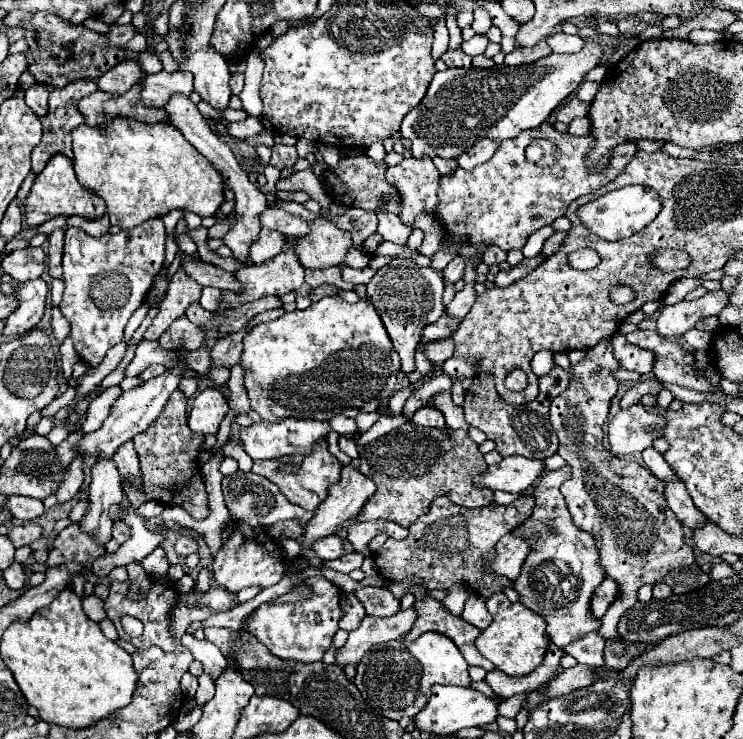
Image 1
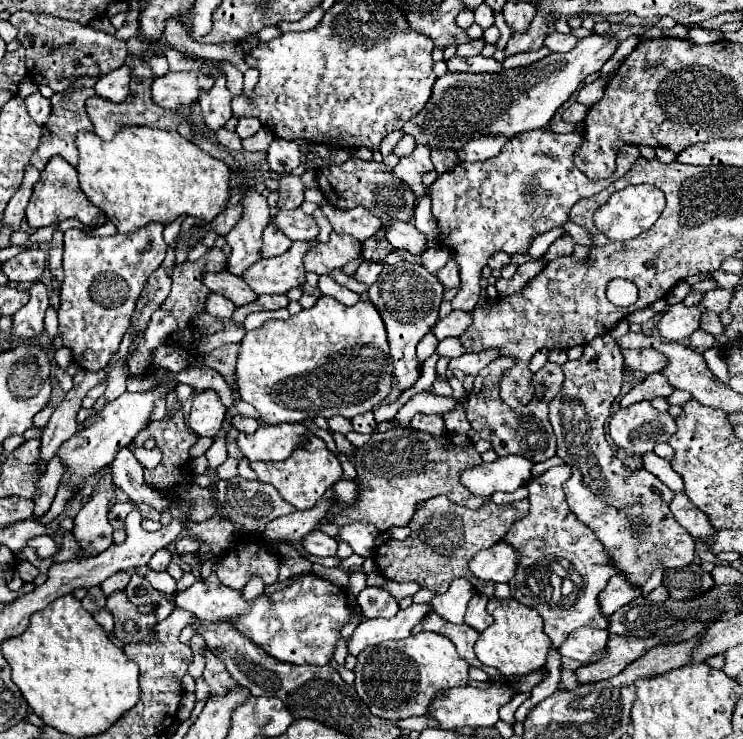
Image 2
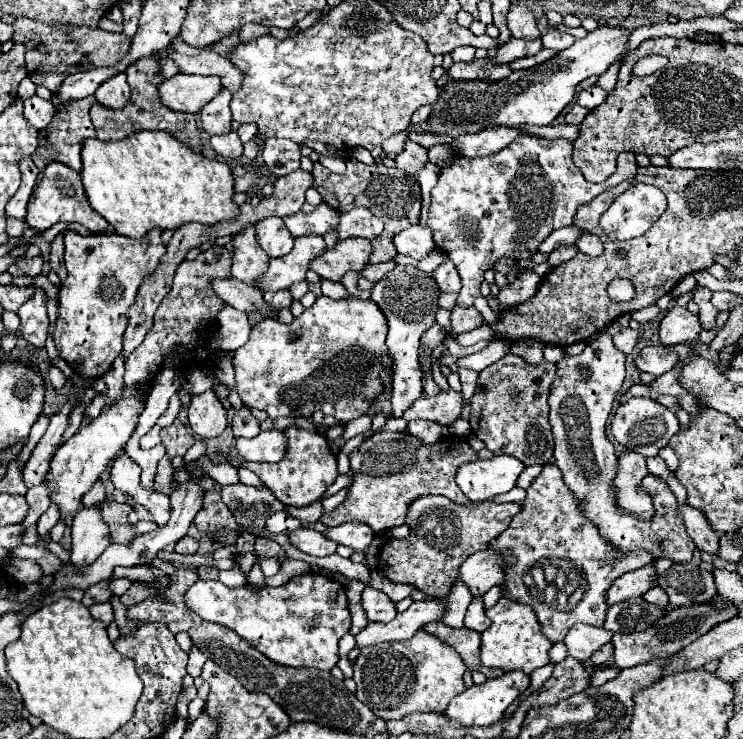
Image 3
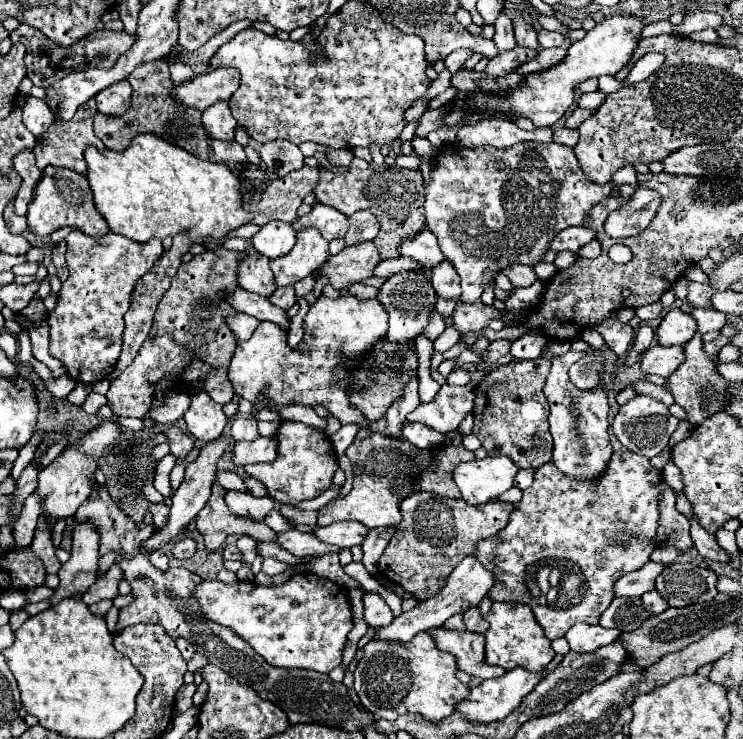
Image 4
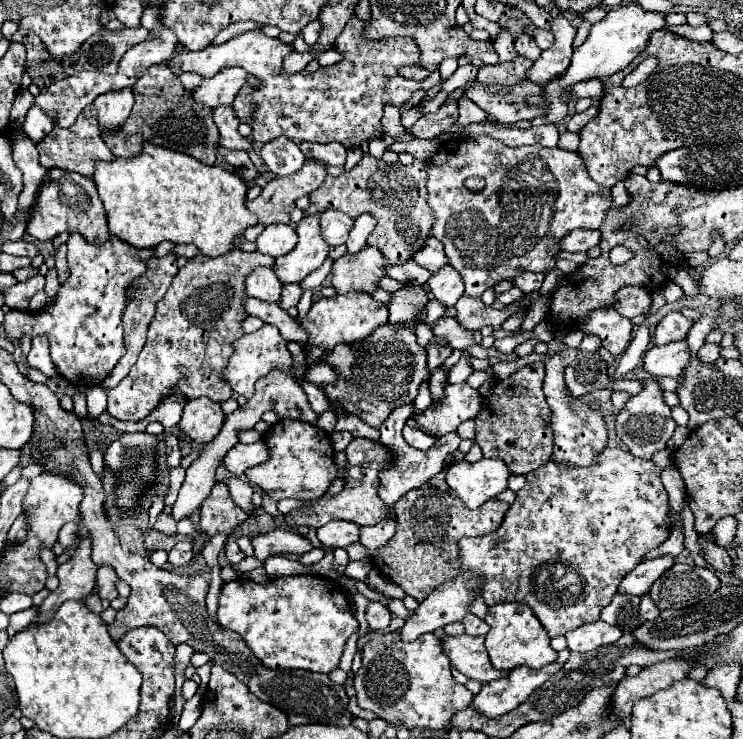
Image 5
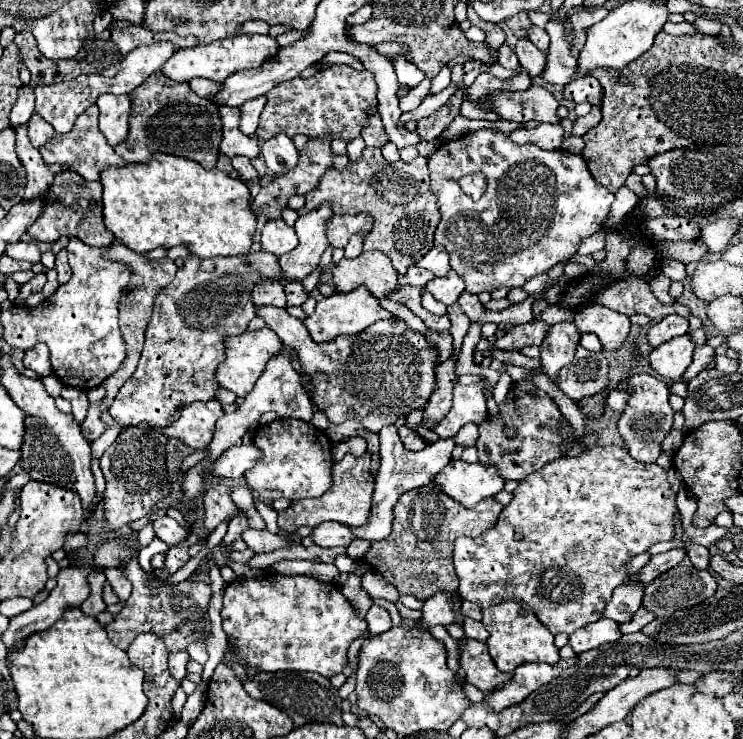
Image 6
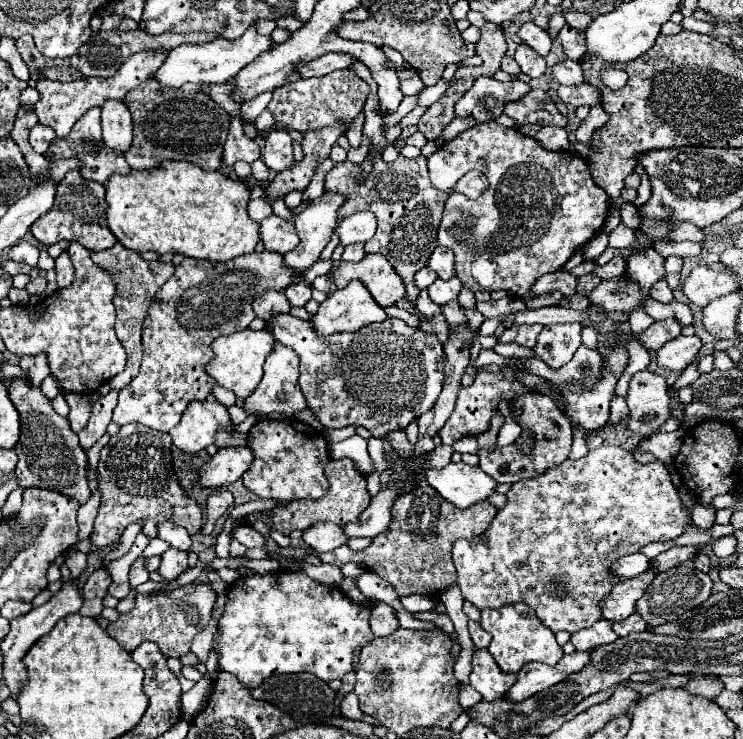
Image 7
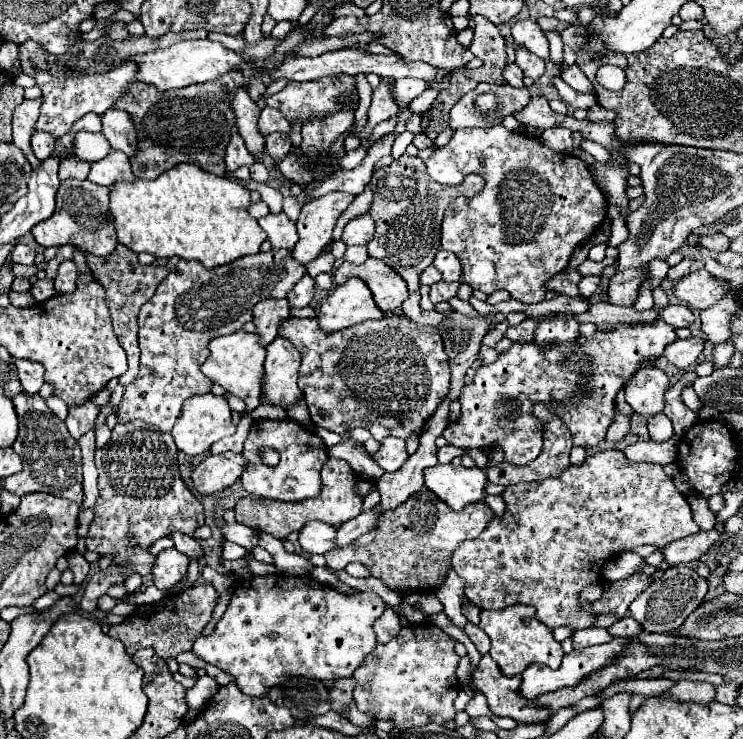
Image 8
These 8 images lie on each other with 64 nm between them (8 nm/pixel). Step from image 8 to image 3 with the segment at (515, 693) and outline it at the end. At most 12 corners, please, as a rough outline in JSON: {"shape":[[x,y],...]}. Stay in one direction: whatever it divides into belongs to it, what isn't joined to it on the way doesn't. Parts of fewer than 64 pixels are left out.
{"shape":[[442,624],[424,630],[452,646],[468,670],[486,678],[504,674],[480,662],[478,632]]}

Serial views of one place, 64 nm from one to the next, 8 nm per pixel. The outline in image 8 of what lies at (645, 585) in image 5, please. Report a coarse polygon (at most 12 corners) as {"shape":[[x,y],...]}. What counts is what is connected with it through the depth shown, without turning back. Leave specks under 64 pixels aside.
{"shape":[[718,530],[680,538],[664,548],[668,564],[698,560],[722,534]]}

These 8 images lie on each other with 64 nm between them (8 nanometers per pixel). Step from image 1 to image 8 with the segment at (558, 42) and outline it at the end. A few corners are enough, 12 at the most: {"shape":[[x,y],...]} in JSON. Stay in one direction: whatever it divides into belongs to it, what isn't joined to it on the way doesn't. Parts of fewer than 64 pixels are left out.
{"shape":[[516,20],[510,34],[520,48],[548,60],[548,40],[534,20]]}

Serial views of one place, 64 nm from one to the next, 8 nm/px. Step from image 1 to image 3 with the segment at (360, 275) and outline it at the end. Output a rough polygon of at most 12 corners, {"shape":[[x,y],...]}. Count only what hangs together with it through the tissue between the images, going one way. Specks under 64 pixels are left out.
{"shape":[[394,260],[370,264],[362,276],[378,282],[396,266]]}

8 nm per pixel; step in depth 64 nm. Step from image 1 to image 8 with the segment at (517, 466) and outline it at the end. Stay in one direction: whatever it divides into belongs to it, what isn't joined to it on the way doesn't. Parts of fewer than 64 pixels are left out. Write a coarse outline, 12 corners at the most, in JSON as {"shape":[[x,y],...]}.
{"shape":[[424,468],[426,488],[454,510],[486,496],[486,472]]}

